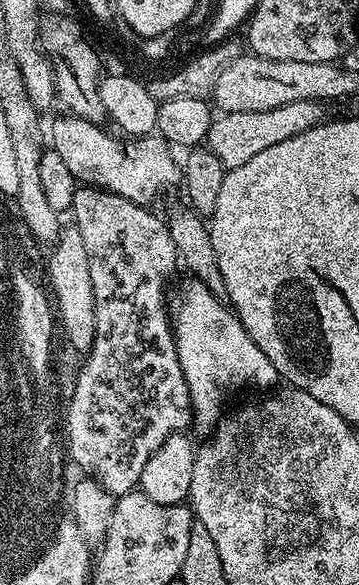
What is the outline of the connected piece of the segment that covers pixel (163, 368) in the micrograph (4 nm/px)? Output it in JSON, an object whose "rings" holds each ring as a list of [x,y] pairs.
{"rings":[[[82,184],[75,189],[74,199],[70,205],[70,210],[74,218],[72,218],[72,225],[74,225],[80,232],[80,237],[84,240],[84,252],[88,252],[88,272],[92,275],[92,296],[94,297],[94,308],[96,310],[96,326],[94,328],[94,339],[90,345],[90,349],[85,351],[84,357],[86,358],[82,362],[82,367],[78,370],[78,379],[74,382],[74,391],[70,394],[70,403],[68,401],[64,406],[64,449],[65,453],[68,455],[69,461],[75,462],[80,469],[83,470],[83,475],[89,476],[93,481],[97,482],[102,489],[107,490],[112,496],[121,496],[123,494],[130,493],[131,490],[138,486],[138,481],[140,480],[140,472],[144,472],[144,464],[148,464],[148,460],[152,460],[152,456],[156,452],[156,448],[160,448],[160,444],[164,444],[164,440],[168,440],[168,436],[173,434],[181,434],[191,425],[192,415],[190,412],[190,393],[188,392],[188,384],[184,380],[184,372],[180,368],[180,360],[178,359],[178,353],[176,352],[176,346],[174,344],[174,331],[172,329],[172,318],[168,313],[168,306],[166,310],[166,285],[170,282],[170,277],[174,274],[174,269],[179,269],[180,259],[178,256],[178,249],[176,244],[172,244],[172,236],[170,235],[170,230],[166,226],[165,221],[161,217],[158,218],[153,214],[153,209],[136,204],[132,200],[124,200],[124,196],[116,196],[112,192],[108,192],[105,188],[99,188],[93,184]]]}

